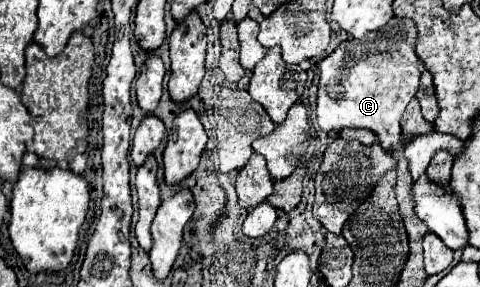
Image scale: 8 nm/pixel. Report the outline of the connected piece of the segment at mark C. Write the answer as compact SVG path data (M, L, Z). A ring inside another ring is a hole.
M394 17L382 29L366 33L362 39L350 37L342 41L326 59L318 63L320 83L316 99L316 119L322 131L340 131L344 127L364 127L374 131L386 153L390 153L392 157L408 157L414 181L418 181L418 177L426 173L436 151L448 151L456 159L464 147L458 137L444 135L438 131L416 137L412 143L402 143L400 119L406 109L406 103L412 101L420 85L418 57L414 51L416 35L418 29L414 21Z

